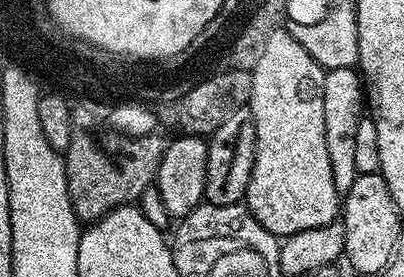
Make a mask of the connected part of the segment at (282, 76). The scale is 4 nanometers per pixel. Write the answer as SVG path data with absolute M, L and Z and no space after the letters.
M273 30L263 44L263 56L253 70L255 84L251 87L247 108L255 120L255 164L251 168L251 184L247 184L244 205L267 232L284 240L289 235L319 228L334 221L339 214L339 197L332 180L330 157L327 156L326 133L323 126L322 70L299 40L292 40Z

